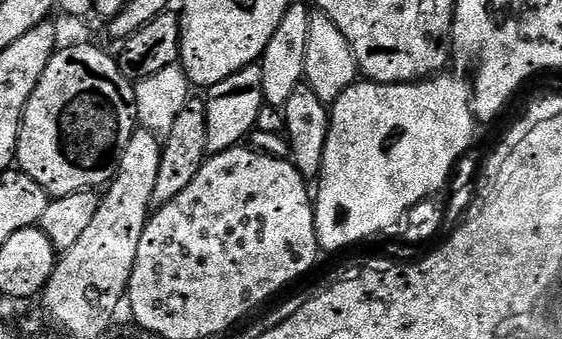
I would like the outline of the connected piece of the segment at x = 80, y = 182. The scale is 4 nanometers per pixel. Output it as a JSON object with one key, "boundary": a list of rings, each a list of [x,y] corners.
{"boundary":[[[74,44],[71,48],[59,47],[53,58],[48,62],[44,74],[40,74],[40,82],[36,82],[36,90],[32,90],[32,98],[28,98],[28,106],[22,115],[22,129],[18,135],[17,167],[21,171],[28,173],[51,198],[101,189],[113,180],[114,174],[118,170],[118,159],[122,156],[124,146],[128,146],[128,138],[132,138],[137,118],[138,111],[136,110],[134,84],[122,73],[117,59],[111,53],[109,56],[104,49],[97,48],[94,44]]]}

